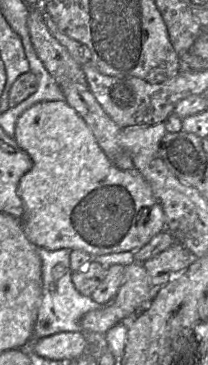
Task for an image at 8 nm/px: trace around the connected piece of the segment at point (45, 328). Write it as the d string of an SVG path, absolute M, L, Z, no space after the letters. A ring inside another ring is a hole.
M37 248L42 262L43 291L42 301L38 309L34 334L38 339L52 336L62 332L82 332L80 326L81 317L89 311L103 310L111 303L99 304L90 296L84 296L75 288L72 282L72 270L70 267L70 254L68 248L47 250Z

